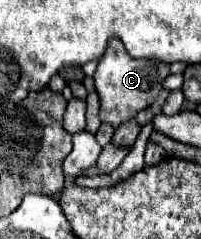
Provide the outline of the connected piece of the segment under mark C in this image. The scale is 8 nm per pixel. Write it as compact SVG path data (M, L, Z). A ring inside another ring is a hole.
M110 39L106 55L102 61L98 61L98 67L94 73L96 93L100 97L102 123L110 123L112 127L120 127L122 123L134 119L138 111L152 105L152 101L162 91L162 83L168 75L170 75L168 65L158 65L158 61L150 61L150 59L132 59L126 53L122 41Z

